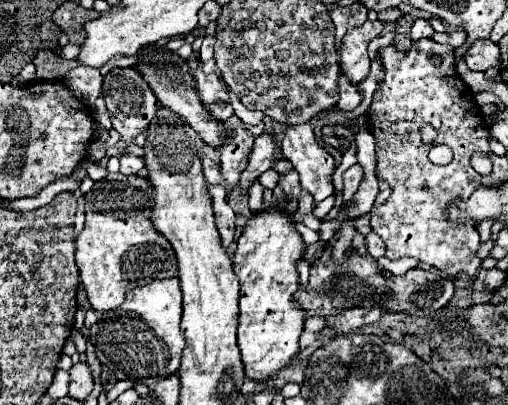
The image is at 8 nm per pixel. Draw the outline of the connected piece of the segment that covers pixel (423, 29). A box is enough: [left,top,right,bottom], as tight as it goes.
[411,18,435,40]

